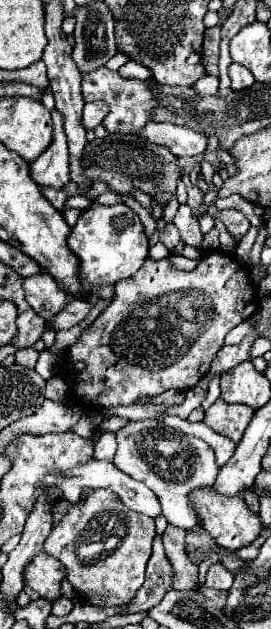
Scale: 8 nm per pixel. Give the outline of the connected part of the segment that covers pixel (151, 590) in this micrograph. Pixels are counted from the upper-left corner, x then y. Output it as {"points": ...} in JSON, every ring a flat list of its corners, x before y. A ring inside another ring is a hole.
{"points":[[155,537,153,555,146,567,145,582,141,591,127,603,127,609,123,613,139,613,147,611,147,607,155,607,155,603,159,603,159,599,163,599,163,595,171,589,171,577,173,571,163,551,163,541]]}

